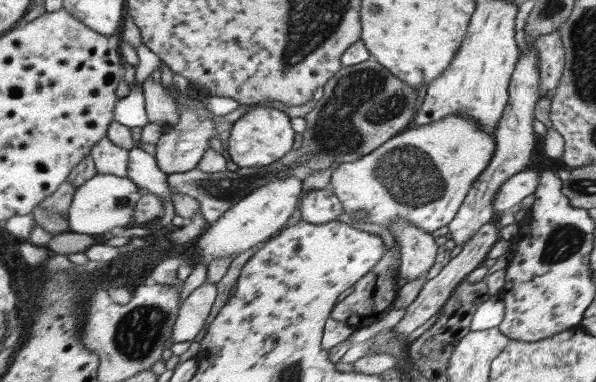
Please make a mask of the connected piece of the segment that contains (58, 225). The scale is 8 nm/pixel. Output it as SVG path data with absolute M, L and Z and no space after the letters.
M66 181L62 182L57 191L44 199L32 211L37 225L48 233L63 234L69 231L68 212L77 187Z

